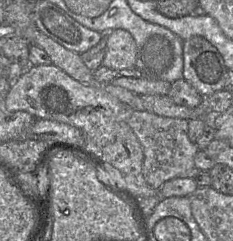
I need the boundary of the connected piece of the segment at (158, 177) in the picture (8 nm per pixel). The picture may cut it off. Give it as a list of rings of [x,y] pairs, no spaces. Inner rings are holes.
[[[131,110],[127,112],[126,121],[140,142],[144,159],[142,174],[146,182],[154,189],[174,178],[195,178],[198,168],[194,157],[198,146],[188,137],[188,120],[164,117],[148,111]]]

